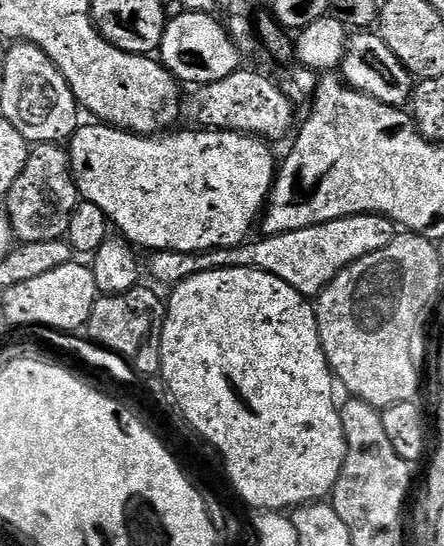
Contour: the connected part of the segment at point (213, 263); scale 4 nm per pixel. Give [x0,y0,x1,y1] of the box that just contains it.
[146,214,398,300]

